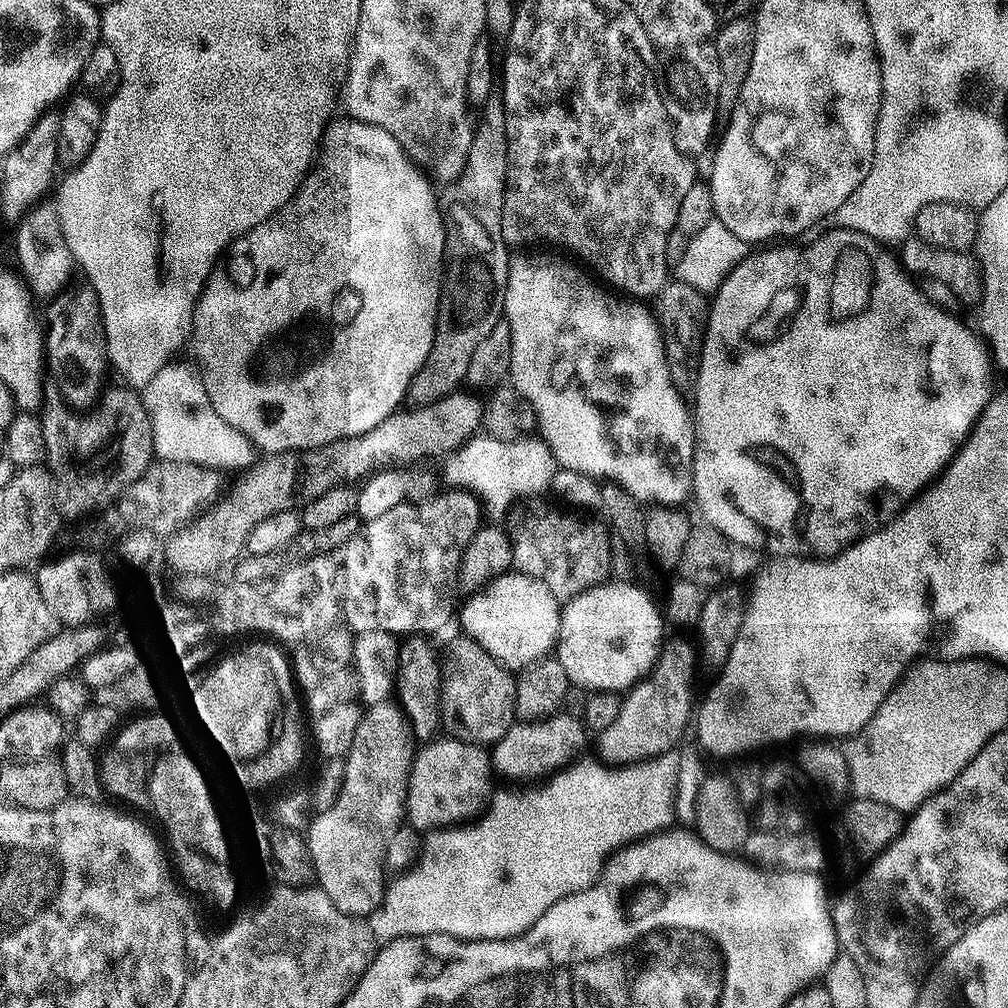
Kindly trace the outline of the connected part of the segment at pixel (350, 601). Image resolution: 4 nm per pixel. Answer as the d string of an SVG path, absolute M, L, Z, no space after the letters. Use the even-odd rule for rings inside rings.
M447 490L421 504L405 502L386 514L365 520L347 542L329 552L295 564L275 574L264 574L261 580L240 580L232 584L220 600L228 604L246 623L260 632L269 632L277 641L307 642L329 628L343 626L353 633L386 631L393 634L432 634L453 623L458 608L458 577L466 546L482 526L482 500L472 490Z

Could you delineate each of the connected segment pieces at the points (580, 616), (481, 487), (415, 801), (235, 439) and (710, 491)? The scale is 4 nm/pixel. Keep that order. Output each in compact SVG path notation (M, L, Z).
M605 582L572 597L560 609L560 629L556 635L555 659L566 670L569 685L585 688L585 693L627 693L651 673L665 643L665 617L661 609L636 585L636 582Z
M477 434L452 452L444 462L442 476L447 483L448 480L452 483L449 485L467 486L480 493L486 499L487 507L488 504L492 507L493 514L501 517L509 511L510 504L539 497L543 493L540 491L543 488L545 491L551 485L552 477L558 471L552 451L539 438L496 440L487 434Z
M438 738L433 742L427 743L423 747L425 749L422 752L417 751L415 753L412 762L412 773L408 775L406 820L411 827L417 830L450 828L471 821L485 807L490 791L494 786L492 785L494 769L487 747L470 744L467 740L457 740L455 738L447 738L448 740L440 739Z
M192 362L176 363L162 366L142 390L144 409L150 418L153 453L162 460L190 462L203 468L251 468L258 459L256 445L214 410L199 367Z
M835 228L835 230L833 230L833 231L832 231L832 232L823 232L823 234L822 234L822 235L820 235L820 237L818 237L818 239L817 239L817 240L814 240L814 241L812 241L812 243L810 243L810 244L802 244L802 243L799 243L799 242L784 242L784 243L781 243L781 244L784 244L784 245L782 245L782 246L781 246L781 248L772 248L772 247L776 247L776 246L764 246L764 247L761 247L761 248L764 248L764 249L762 249L762 250L761 250L761 252L756 252L756 251L753 251L753 252L752 252L752 253L751 253L751 254L749 254L749 256L747 256L747 258L745 258L745 259L744 259L744 261L742 261L742 263L741 263L741 264L739 264L739 266L737 266L737 268L736 268L736 269L734 269L734 271L732 271L732 273L731 273L731 274L729 274L729 276L727 276L727 278L725 278L725 280L724 280L724 281L723 281L723 282L722 282L722 286L721 286L721 287L720 287L720 289L719 289L719 290L718 290L718 291L717 291L717 292L716 292L716 293L715 293L715 294L714 294L714 295L713 295L713 296L712 296L712 297L711 297L711 300L710 300L710 309L709 309L709 316L708 316L708 327L707 327L707 328L706 328L706 329L705 329L705 332L704 332L704 342L703 342L703 344L702 344L702 345L701 345L701 348L700 348L700 349L699 349L699 352L698 352L698 355L700 355L700 374L699 374L699 375L698 375L698 376L697 376L697 378L696 378L696 408L695 408L695 404L694 404L694 427L695 427L695 430L696 430L696 461L695 461L695 462L694 462L694 463L693 463L693 464L692 464L692 477L693 477L693 487L694 487L694 496L695 496L695 499L697 499L697 498L698 498L698 499L700 499L700 504L701 504L701 506L702 506L702 507L704 507L704 512L705 512L705 514L706 514L706 515L708 515L708 516L709 516L709 518L710 518L710 519L712 519L712 520L709 520L709 521L710 521L710 524L711 524L711 527L713 527L713 528L716 528L716 529L718 529L718 530L719 530L719 532L720 532L720 533L721 533L721 534L722 534L722 535L724 535L724 536L727 536L727 537L728 537L728 539L729 539L729 540L731 540L731 541L732 541L732 543L733 543L733 545L736 545L736 546L740 546L740 544L745 544L745 546L746 546L746 547L748 547L748 548L765 548L765 550L766 550L766 551L768 551L768 552L772 552L772 553L768 553L768 554L792 554L792 553L795 553L795 552L792 552L792 551L794 551L794 550L795 550L795 548L796 548L796 524L800 524L800 544L801 544L801 546L802 546L802 547L804 547L804 548L805 548L805 550L806 550L806 551L808 551L808 552L805 552L805 553L808 553L808 554L815 554L815 555L816 555L816 556L817 556L817 557L820 557L820 558L831 558L831 557L833 557L833 556L835 556L835 555L836 555L836 553L837 553L837 552L843 552L843 551L844 551L844 549L845 549L845 548L848 548L848 547L849 547L849 546L851 546L851 544L855 544L855 543L856 543L856 541L857 541L857 540L859 540L859 539L860 539L860 537L861 537L861 536L867 536L867 535L868 535L868 533L870 533L870 532L874 532L874 531L876 531L876 529L877 529L877 528L882 528L882 527L884 527L884 525L885 525L885 524L888 524L888 523L889 523L889 522L891 522L891 521L892 521L892 519L894 519L894 518L895 518L895 516L897 516L897 515L898 515L898 513L900 513L900 512L901 512L901 510L902 510L902 509L904 509L904 508L906 508L906 507L908 507L908 505L909 505L909 504L911 504L911 503L912 503L912 501L913 501L913 500L915 500L915 499L916 499L916 497L917 497L917 496L919 496L919 495L920 495L920 493L921 493L921 492L923 492L923 491L924 491L924 489L925 489L925 488L927 488L927 487L928 487L928 485L929 485L929 484L931 484L931 483L932 483L932 481L933 481L933 480L935 480L935 479L936 479L936 477L937 477L937 476L939 476L939 475L940 475L940 473L941 473L941 472L943 472L943 471L944 471L944 469L945 469L945 468L947 468L947 466L948 466L948 463L949 463L949 462L951 462L951 461L952 461L952 459L953 459L953 458L955 458L955 457L956 457L956 452L957 452L957 450L959 450L959 448L961 448L961 446L962 446L962 445L963 445L963 444L964 444L964 442L965 442L965 440L967 440L967 439L968 439L968 436L969 436L969 434L971 434L971 433L972 433L972 430L973 430L973 428L975 428L975 426L976 426L976 419L977 419L977 418L979 418L979 416L981 416L981 415L982 415L982 413L983 413L983 412L984 412L984 407L986 407L986 406L987 406L987 404L988 404L988 402L989 402L989 400L991 400L991 399L992 399L992 397L993 397L993 395L994 395L994 387L993 387L993 388L992 388L992 372L993 372L993 373L994 373L994 365L993 365L993 363L992 363L992 358L991 358L991 355L990 355L990 349L989 349L989 347L988 347L988 345L987 345L987 343L986 343L986 340L985 340L985 338L984 338L984 336L983 336L983 335L981 335L981 333L980 333L980 332L979 332L979 331L977 331L977 329L976 329L976 328L975 328L975 327L972 327L972 328L973 328L973 329L972 329L972 328L967 328L967 326L966 326L966 325L964 325L964 324L963 324L963 322L962 322L962 321L960 321L960 320L959 320L959 318L958 318L958 317L959 317L959 315L956 315L956 314L953 314L953 313L951 313L951 312L947 312L947 311L946 311L946 310L942 310L942 309L941 309L941 308L939 308L939 307L938 307L938 306L937 306L937 304L935 304L935 303L934 303L934 302L930 302L930 301L929 301L929 300L928 300L928 297L927 297L927 296L925 296L925 295L924 295L924 293L923 293L923 292L921 292L921 290L920 290L920 285L919 285L919 283L917 283L917 281L916 281L916 280L915 280L915 279L913 279L913 277L912 277L912 276L911 276L911 275L909 275L909 273L908 273L908 272L907 272L907 271L905 271L905 269L904 269L904 268L903 268L903 267L902 267L902 265L901 265L901 263L900 263L900 261L899 261L899 259L897 259L897 257L896 257L896 256L895 256L895 255L893 255L893 253L892 253L892 256L891 256L891 254L890 254L890 253L888 253L888 252L891 252L891 251L889 251L889 249L888 249L888 248L887 248L887 247L885 247L885 245L883 245L883 244L879 244L879 243L878 243L878 242L877 242L877 240L872 240L872 239L870 239L870 237L868 237L868 236L867 236L867 235L866 235L866 234L862 234L862 233L861 233L861 232L855 232L855 231L854 231L854 230L846 230L846 229L845 229L845 228Z

